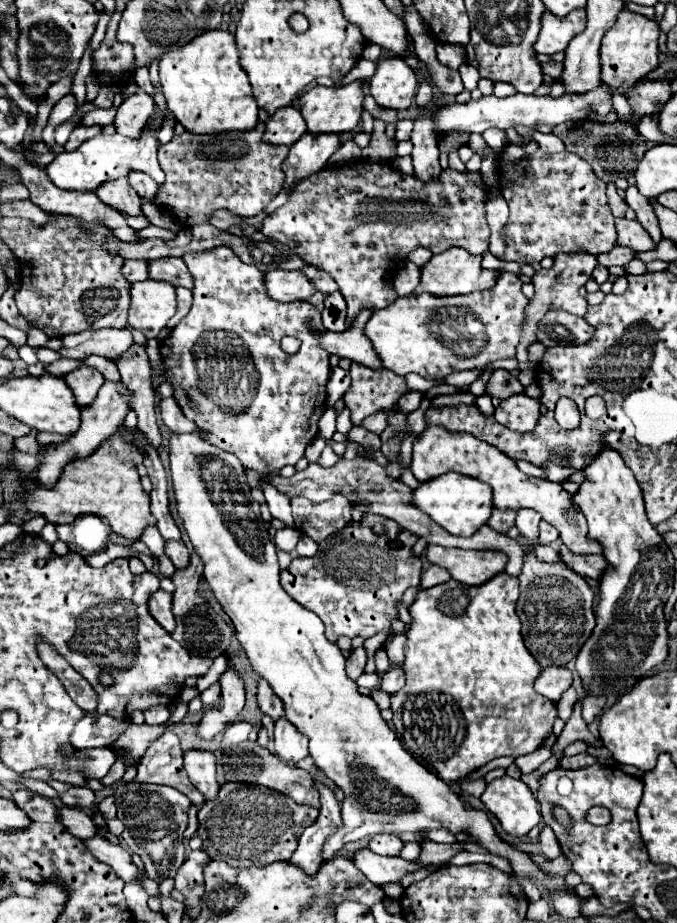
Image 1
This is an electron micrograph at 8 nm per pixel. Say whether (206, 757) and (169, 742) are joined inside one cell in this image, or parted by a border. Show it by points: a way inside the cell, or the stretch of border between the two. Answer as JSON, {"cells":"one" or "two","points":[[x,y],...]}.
{"cells":"two","points":[[183,752],[184,769],[187,771],[189,780],[194,784],[194,787],[201,792],[204,803]]}

